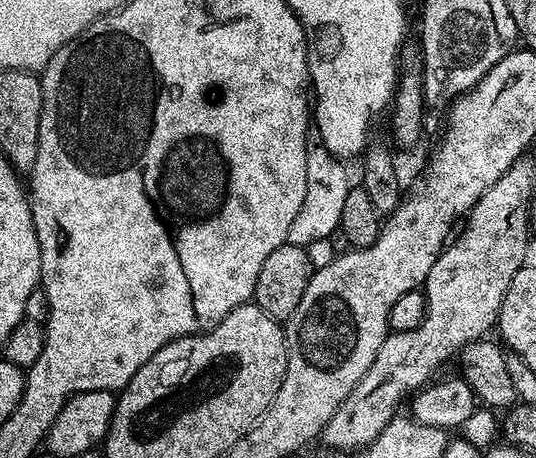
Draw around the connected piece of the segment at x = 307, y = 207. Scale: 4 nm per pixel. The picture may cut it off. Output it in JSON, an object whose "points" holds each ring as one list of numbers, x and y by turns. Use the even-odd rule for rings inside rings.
{"points":[[315,132,307,138,305,152,307,156,307,188,303,192,303,204,287,228,287,243,291,246,308,248,315,240,332,239,338,233,341,224,341,209,345,193,350,189,350,182,345,180,342,159,321,145,321,138]]}

